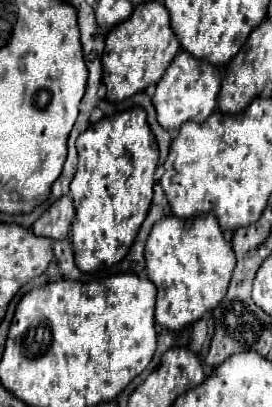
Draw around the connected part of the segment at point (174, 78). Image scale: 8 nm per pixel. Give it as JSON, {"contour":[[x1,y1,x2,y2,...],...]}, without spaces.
{"contour":[[179,52,163,78,157,82,153,94,153,106,157,110,157,120,167,130,179,130,185,122,205,122,209,114,217,108,217,94,221,88,221,72,219,68,193,58,189,52]]}

